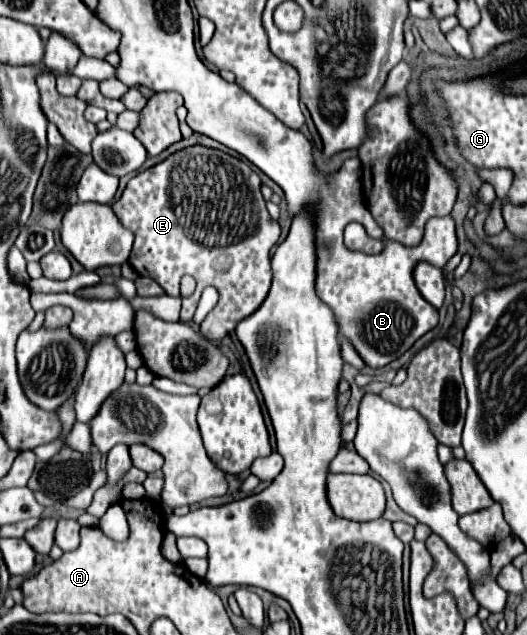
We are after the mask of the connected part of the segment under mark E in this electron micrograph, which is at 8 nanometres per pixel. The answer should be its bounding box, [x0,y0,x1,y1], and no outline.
[113,145,281,341]

